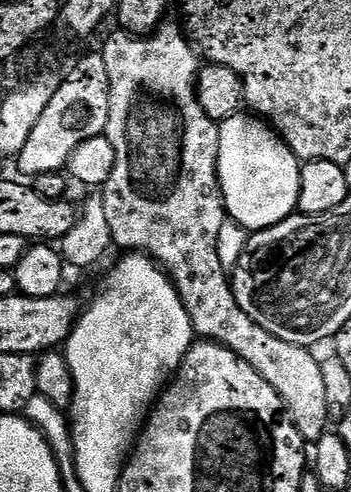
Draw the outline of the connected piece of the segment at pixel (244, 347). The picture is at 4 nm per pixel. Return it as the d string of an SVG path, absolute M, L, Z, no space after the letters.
M164 21L157 30L144 36L115 29L101 48L111 86L105 134L115 150L113 173L109 173L109 181L101 188L111 241L116 248L124 247L124 252L151 256L170 275L189 313L196 336L203 341L225 345L249 361L249 365L253 365L253 369L257 369L257 373L277 389L303 440L314 445L329 431L325 381L321 378L321 362L315 359L316 352L281 341L281 337L273 337L273 333L261 329L261 325L257 325L257 321L237 305L228 268L223 267L221 257L217 257L217 237L221 225L229 218L219 184L219 123L211 120L199 103L196 83L201 59L184 28L175 23Z

